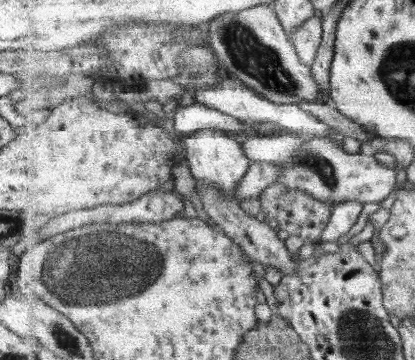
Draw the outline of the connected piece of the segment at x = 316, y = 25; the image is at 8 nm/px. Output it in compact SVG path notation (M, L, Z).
M317 16L307 20L297 32L289 36L297 49L301 63L312 67L318 56L323 36L322 18L317 18Z

